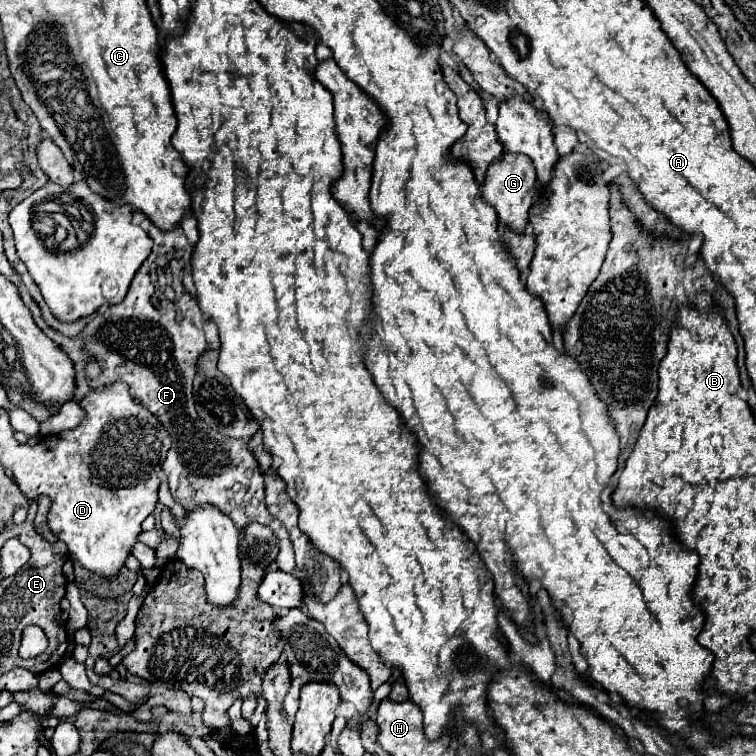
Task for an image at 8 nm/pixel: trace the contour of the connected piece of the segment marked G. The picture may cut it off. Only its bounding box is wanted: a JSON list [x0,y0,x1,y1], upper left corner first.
[483,152,537,232]

